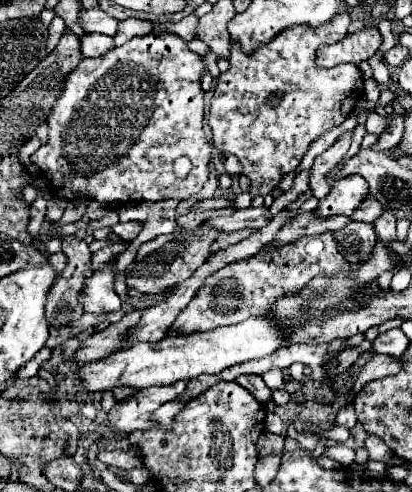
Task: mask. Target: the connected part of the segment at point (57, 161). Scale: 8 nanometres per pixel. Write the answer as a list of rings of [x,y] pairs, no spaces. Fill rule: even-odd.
[[[166,30],[134,36],[98,58],[82,58],[80,66],[68,74],[64,94],[48,118],[50,140],[30,156],[32,162],[48,174],[56,196],[68,200],[94,198],[104,204],[128,204],[140,200],[190,198],[198,194],[210,174],[210,142],[202,130],[202,74],[202,56],[192,52],[184,38]],[[180,158],[186,158],[190,166],[176,166]]]

